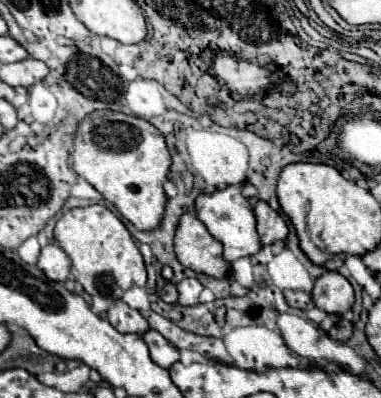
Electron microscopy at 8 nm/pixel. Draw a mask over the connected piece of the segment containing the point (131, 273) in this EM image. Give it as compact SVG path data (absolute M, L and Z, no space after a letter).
M87 205L67 211L55 225L55 241L71 259L71 275L89 295L121 299L131 287L145 287L147 271L125 223L105 205Z

